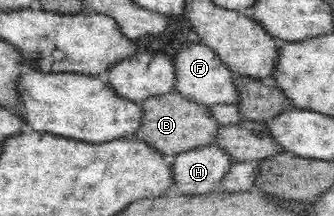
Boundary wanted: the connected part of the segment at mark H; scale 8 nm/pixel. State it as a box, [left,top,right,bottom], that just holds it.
[169,143,232,195]

